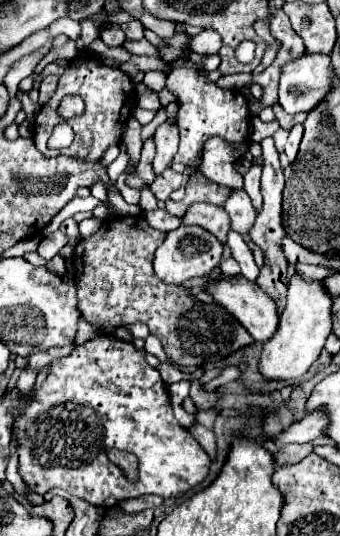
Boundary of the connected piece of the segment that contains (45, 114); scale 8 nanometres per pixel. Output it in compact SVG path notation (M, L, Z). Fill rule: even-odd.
M80 52L78 54L80 62L70 62L64 68L64 74L58 80L58 88L52 94L52 98L42 106L42 110L38 112L34 124L32 124L32 132L34 132L34 144L36 148L44 154L44 156L58 156L58 154L66 154L72 158L80 158L80 160L90 160L96 162L104 156L104 152L118 144L122 138L122 126L126 122L126 118L130 116L130 110L134 110L134 102L136 102L136 90L134 90L134 82L128 74L124 74L118 68L108 68L102 64L102 60L90 56L88 52ZM64 94L78 94L82 96L86 108L82 116L74 118L74 126L76 126L76 138L72 142L70 148L62 148L62 150L50 150L46 140L52 134L52 128L60 122L58 116L58 106L60 100L64 98Z

